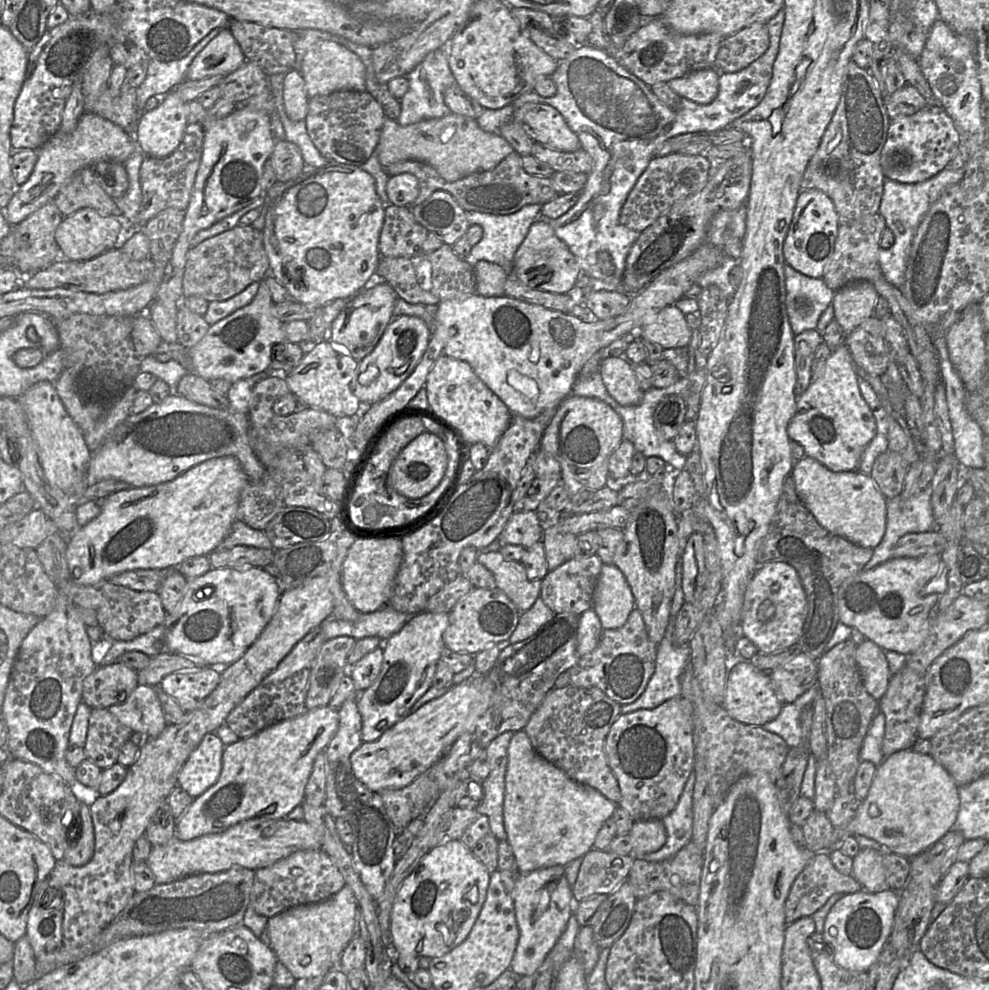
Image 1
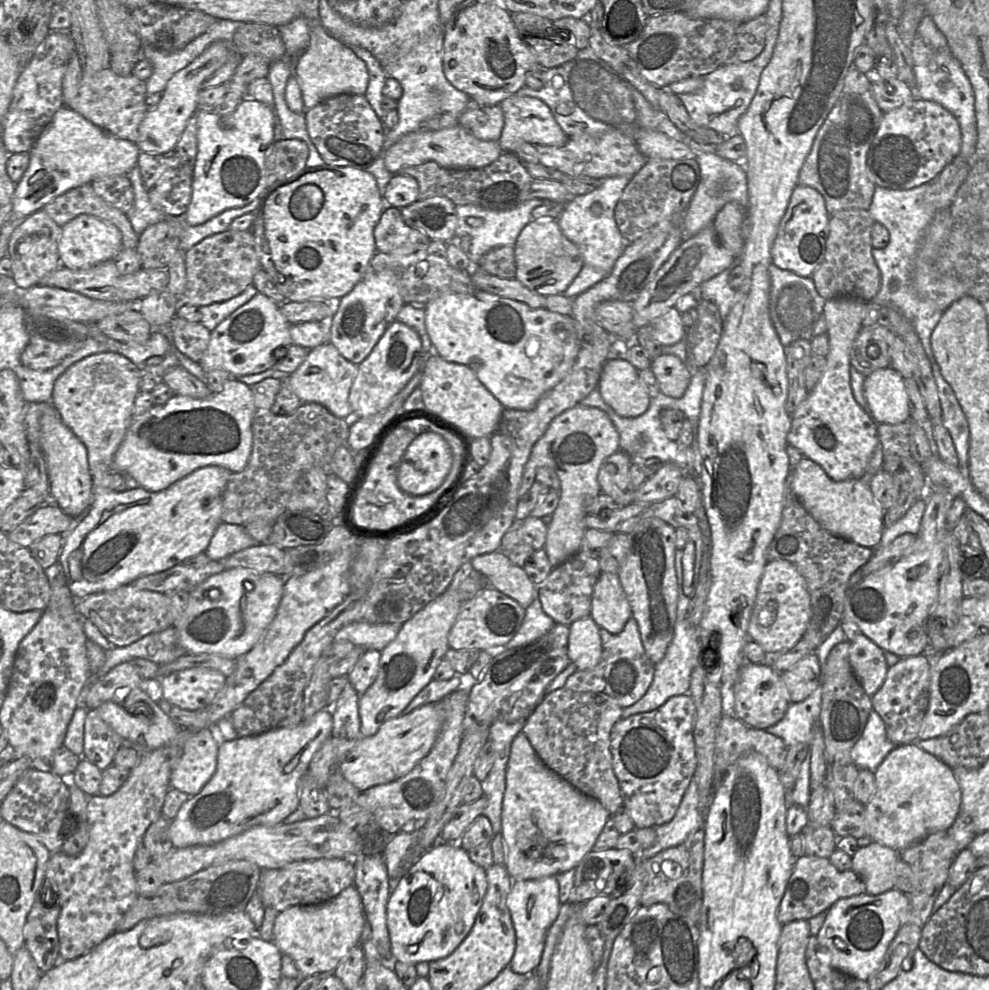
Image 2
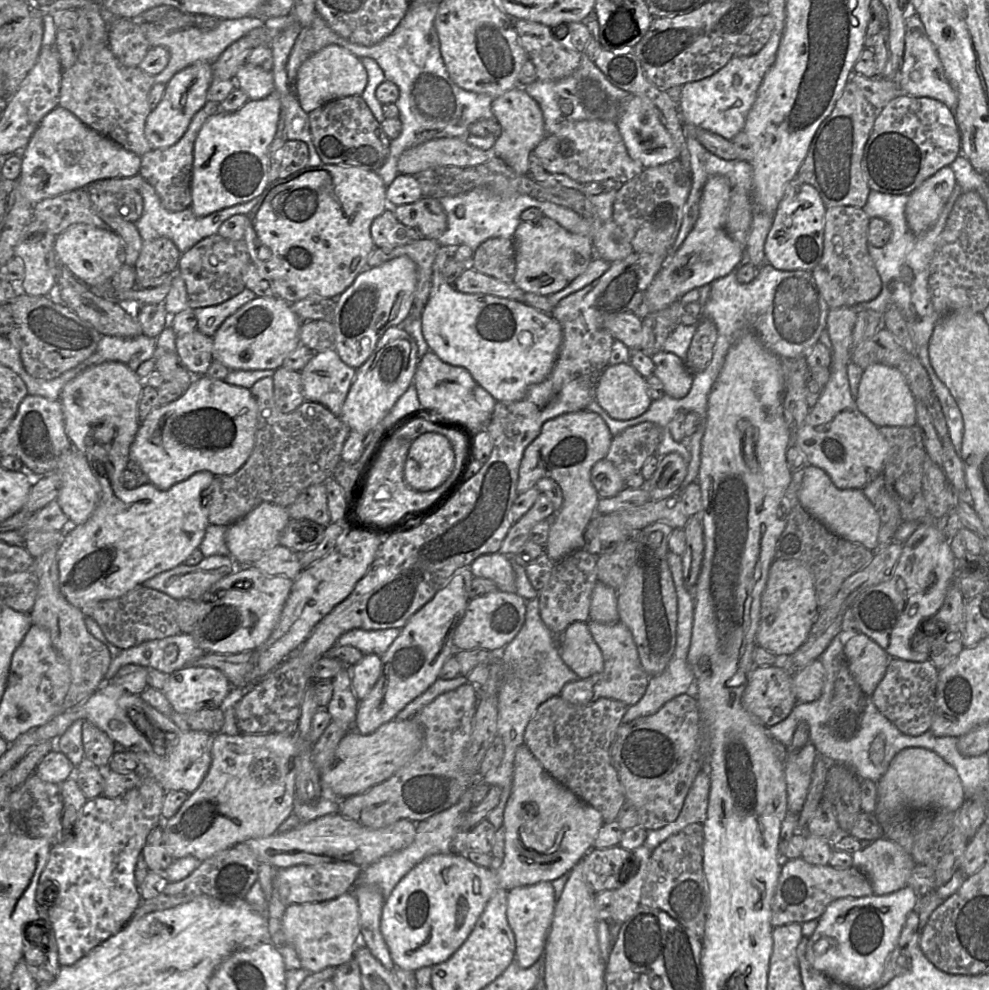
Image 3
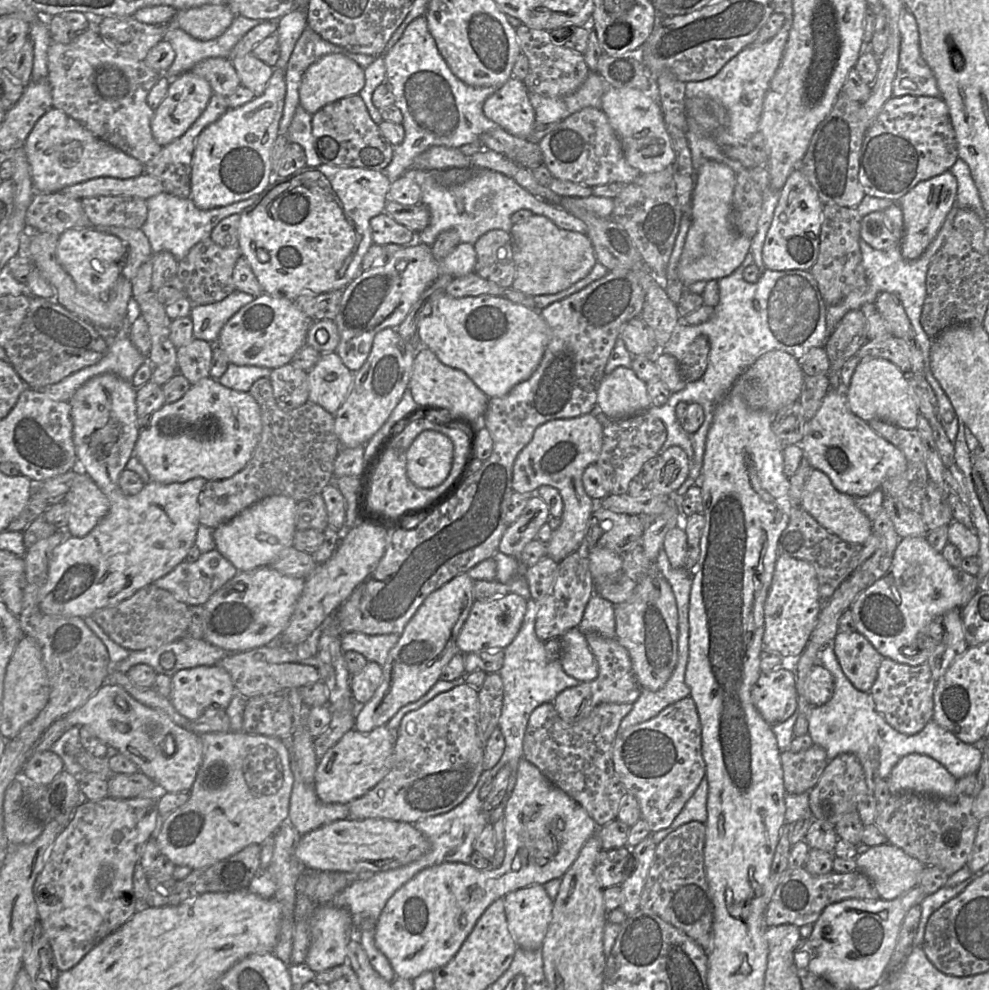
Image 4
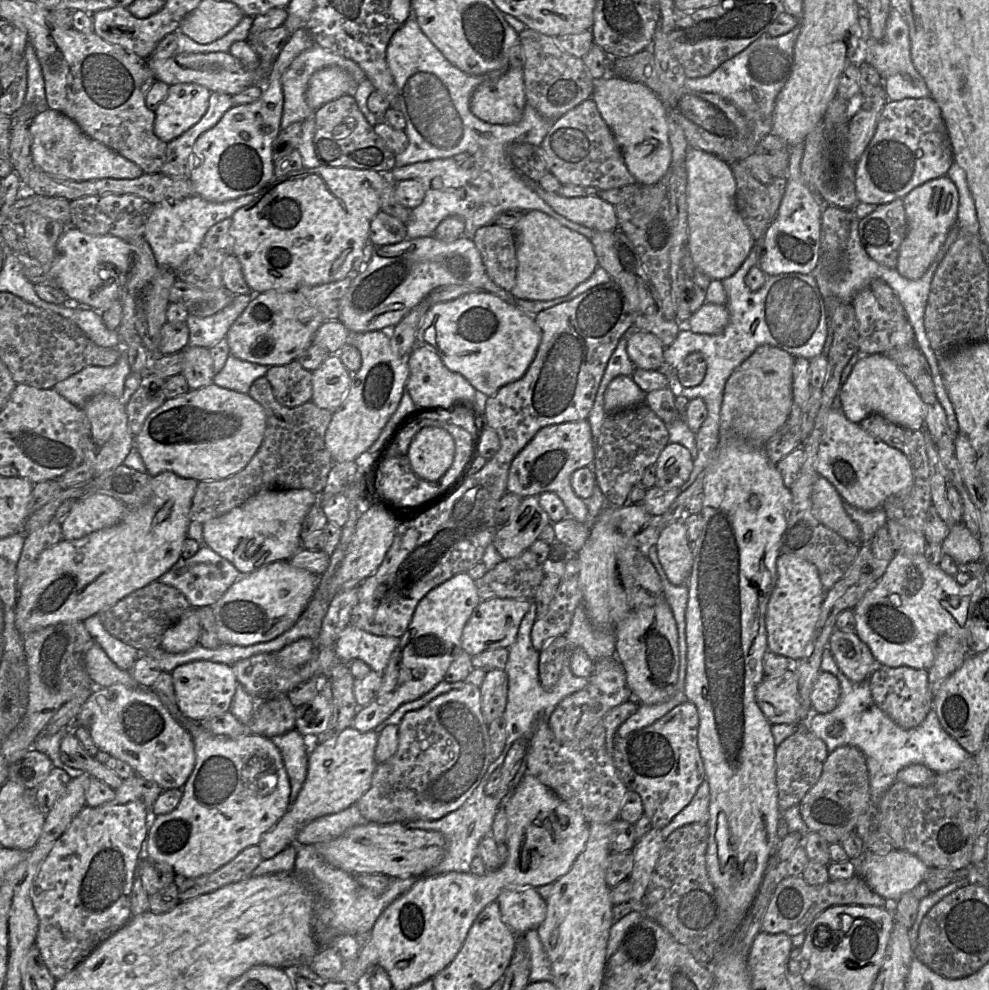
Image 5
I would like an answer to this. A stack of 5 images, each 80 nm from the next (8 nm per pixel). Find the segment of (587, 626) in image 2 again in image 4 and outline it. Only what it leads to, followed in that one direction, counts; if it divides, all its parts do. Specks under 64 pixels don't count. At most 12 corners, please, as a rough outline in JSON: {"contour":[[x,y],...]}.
{"contour":[[575,627],[561,638],[564,671],[594,680],[598,665],[586,636]]}

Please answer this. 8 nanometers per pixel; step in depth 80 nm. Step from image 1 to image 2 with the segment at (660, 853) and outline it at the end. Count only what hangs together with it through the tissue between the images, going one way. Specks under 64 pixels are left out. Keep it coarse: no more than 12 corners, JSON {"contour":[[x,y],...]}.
{"contour":[[694,773],[673,819],[655,827],[647,860],[704,828]]}

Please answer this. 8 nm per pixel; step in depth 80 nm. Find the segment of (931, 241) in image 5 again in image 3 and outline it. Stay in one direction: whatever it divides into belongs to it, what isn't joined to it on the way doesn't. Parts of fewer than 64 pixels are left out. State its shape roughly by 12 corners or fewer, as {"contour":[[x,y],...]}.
{"contour":[[946,166],[908,195],[913,233],[936,222],[955,185]]}

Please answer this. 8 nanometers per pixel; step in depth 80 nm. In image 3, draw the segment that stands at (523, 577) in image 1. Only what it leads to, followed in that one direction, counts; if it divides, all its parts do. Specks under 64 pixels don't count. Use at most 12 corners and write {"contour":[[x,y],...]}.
{"contour":[[500,552],[483,554],[470,565],[475,577],[515,593],[510,560]]}

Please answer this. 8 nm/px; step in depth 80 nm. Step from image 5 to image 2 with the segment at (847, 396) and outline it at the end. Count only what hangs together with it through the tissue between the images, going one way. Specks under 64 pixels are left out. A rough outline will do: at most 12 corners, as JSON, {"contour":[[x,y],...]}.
{"contour":[[890,366],[864,377],[877,425],[911,418],[904,378]]}

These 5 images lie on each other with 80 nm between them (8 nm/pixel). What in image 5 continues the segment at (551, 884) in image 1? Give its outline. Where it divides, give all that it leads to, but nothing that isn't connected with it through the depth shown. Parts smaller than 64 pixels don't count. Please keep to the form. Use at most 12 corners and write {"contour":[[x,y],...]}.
{"contour":[[534,887],[505,889],[496,901],[516,936],[537,929],[546,900]]}

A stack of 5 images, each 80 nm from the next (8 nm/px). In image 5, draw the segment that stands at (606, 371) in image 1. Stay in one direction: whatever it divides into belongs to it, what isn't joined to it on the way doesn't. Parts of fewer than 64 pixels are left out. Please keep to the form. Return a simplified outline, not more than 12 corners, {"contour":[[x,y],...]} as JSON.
{"contour":[[619,375],[604,394],[606,412],[645,403],[632,376]]}

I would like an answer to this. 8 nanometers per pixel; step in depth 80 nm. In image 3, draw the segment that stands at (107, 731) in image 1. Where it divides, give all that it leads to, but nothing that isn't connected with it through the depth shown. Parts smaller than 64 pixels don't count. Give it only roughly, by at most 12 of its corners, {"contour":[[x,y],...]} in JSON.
{"contour":[[85,720],[82,743],[86,760],[107,768],[115,742]]}

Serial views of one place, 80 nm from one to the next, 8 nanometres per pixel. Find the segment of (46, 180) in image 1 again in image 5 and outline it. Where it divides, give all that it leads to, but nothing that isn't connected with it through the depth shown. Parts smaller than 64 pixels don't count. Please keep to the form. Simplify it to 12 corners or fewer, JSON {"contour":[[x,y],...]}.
{"contour":[[53,109],[30,123],[44,172],[77,181],[142,169]]}

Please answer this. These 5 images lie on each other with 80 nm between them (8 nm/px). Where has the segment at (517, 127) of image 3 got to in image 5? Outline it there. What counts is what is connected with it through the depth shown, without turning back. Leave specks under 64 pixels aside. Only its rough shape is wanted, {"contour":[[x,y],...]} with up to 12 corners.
{"contour":[[523,69],[480,84],[470,100],[480,120],[518,122],[526,106]]}

